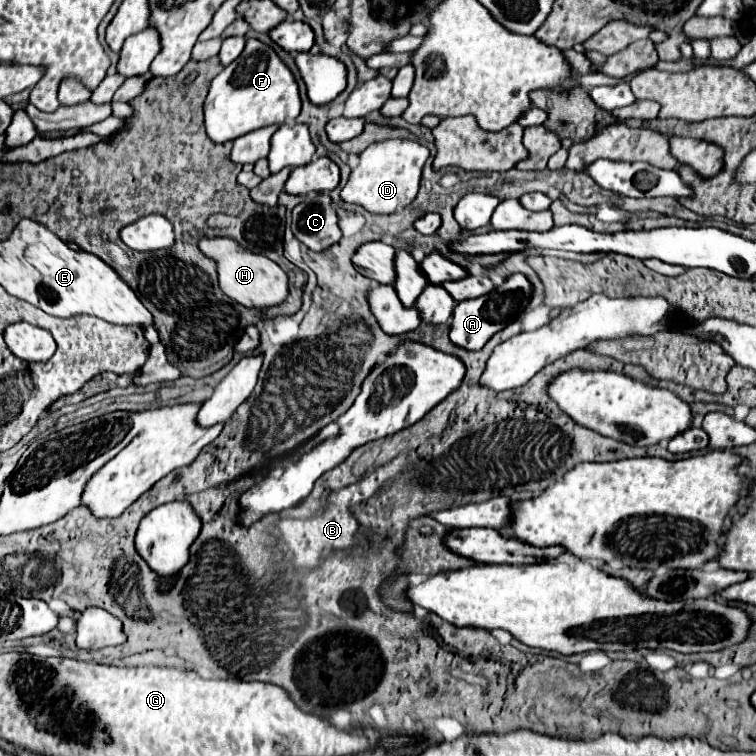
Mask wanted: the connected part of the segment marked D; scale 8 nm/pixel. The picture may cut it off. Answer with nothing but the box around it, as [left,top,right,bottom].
[340,139,428,213]

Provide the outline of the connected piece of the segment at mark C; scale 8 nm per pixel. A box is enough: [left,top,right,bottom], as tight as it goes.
[292,193,340,251]

